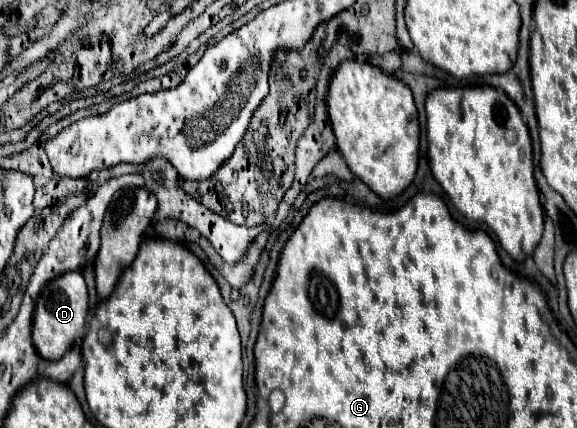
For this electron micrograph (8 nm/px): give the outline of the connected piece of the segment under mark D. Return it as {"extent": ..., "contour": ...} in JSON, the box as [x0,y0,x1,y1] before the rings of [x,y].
{"extent":[33,271,89,361],"contour":[[[81,271],[65,273],[51,283],[47,283],[37,297],[35,315],[33,315],[33,343],[39,355],[47,361],[61,359],[65,351],[85,335],[85,319],[89,311],[89,297],[87,297],[87,283]]]}

